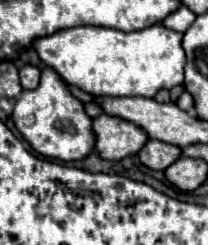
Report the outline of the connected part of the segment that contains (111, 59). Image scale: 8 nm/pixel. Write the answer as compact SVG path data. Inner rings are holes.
M155 24L137 32L77 26L35 40L35 50L43 64L55 68L65 82L93 96L153 98L163 88L171 90L173 86L183 84L185 52L181 40L181 32L169 30L163 24Z

